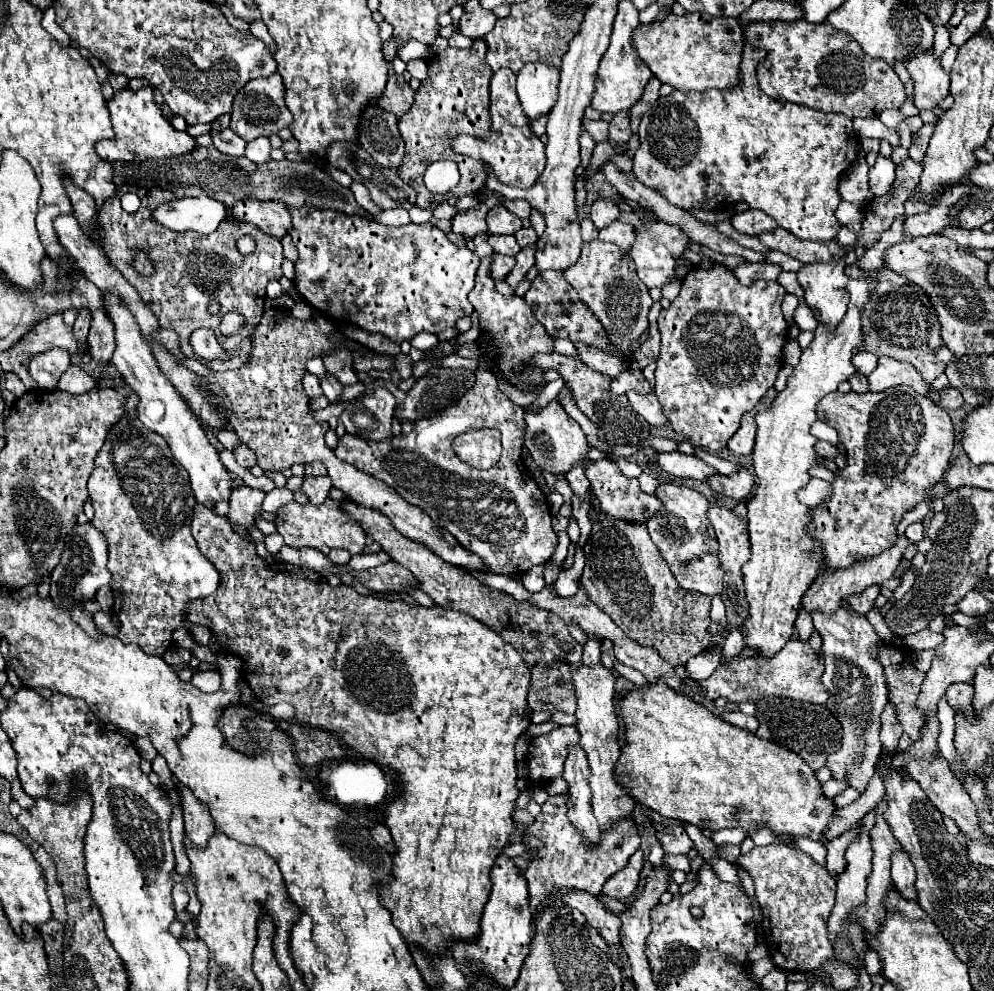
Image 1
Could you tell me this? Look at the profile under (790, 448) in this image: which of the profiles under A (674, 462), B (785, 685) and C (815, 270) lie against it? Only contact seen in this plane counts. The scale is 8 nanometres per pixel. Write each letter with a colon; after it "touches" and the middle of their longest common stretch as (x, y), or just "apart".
A: apart
B: touches (777, 651)
C: touches (845, 311)

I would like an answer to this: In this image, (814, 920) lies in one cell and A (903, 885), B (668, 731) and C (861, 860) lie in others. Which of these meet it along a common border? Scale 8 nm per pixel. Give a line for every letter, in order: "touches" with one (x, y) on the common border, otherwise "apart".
A: apart
B: touches (787, 845)
C: touches (831, 911)

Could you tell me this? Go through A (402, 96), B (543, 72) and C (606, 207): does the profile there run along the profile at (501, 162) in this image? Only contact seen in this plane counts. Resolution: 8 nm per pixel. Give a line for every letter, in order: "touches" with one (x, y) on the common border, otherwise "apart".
A: apart
B: touches (519, 99)
C: apart

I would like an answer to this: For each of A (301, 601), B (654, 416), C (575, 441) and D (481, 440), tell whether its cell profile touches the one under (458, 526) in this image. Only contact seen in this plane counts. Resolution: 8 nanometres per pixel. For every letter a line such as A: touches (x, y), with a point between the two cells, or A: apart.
A: apart
B: apart
C: touches (525, 427)
D: touches (468, 463)

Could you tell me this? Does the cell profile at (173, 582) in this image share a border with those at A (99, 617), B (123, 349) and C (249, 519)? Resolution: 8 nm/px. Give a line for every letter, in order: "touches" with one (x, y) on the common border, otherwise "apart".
A: touches (117, 624)
B: touches (171, 454)
C: apart

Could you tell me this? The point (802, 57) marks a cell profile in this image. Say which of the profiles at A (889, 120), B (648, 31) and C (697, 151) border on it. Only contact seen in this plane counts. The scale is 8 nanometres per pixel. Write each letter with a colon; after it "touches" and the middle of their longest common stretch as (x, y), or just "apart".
A: touches (887, 109)
B: touches (743, 36)
C: touches (784, 100)

